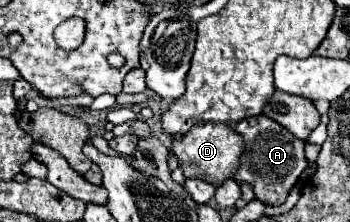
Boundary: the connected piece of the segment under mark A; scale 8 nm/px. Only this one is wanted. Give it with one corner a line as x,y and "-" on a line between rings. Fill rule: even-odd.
265,115
243,119
235,125
235,129
243,137
243,153
241,153
241,165
233,175
233,179
239,185
249,183
255,191
255,199
265,201
267,205
285,203
291,187
297,183
299,175
307,167
303,141
293,137
285,127
281,127
277,121
271,121

